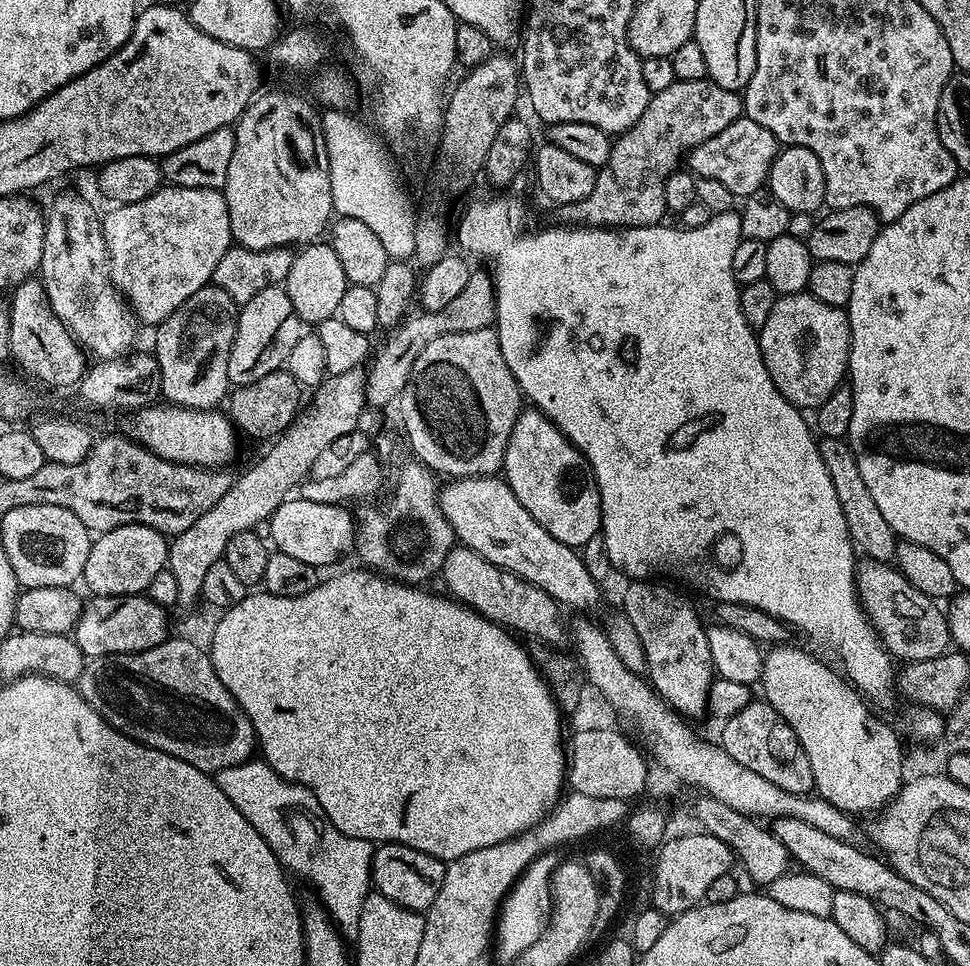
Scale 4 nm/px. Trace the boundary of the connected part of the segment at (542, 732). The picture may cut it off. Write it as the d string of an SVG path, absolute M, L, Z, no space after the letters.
M356 566L353 572L340 572L337 576L330 577L329 580L328 577L321 579L320 584L314 586L314 590L310 590L310 594L302 594L298 598L282 598L281 596L271 596L269 592L263 590L256 591L253 596L252 593L245 595L242 602L238 602L232 608L227 609L219 617L210 649L212 665L218 674L218 678L226 686L226 690L230 690L230 694L238 702L238 706L250 718L250 722L256 731L256 739L259 751L262 753L262 759L279 776L286 778L291 784L300 784L304 788L309 788L318 798L318 802L322 806L322 810L330 818L330 822L334 822L334 826L338 826L338 830L342 830L342 834L350 834L354 838L362 838L373 842L405 844L414 850L422 850L439 860L451 862L470 854L474 850L482 850L486 846L494 846L498 842L506 842L510 838L522 835L526 830L530 830L534 825L539 824L560 803L562 793L566 788L566 748L562 740L560 744L560 719L562 719L562 713L556 706L555 698L552 696L547 681L541 675L535 661L529 656L527 647L509 629L501 628L493 620L488 620L486 617L477 614L477 612L471 611L465 604L460 603L455 598L449 598L447 595L444 595L445 597L431 596L430 593L424 592L428 590L423 587L402 584L398 580L389 580L387 576L365 570L360 566Z

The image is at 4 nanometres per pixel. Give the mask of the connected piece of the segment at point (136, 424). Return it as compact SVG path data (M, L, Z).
M157 402L146 408L135 409L132 416L122 428L123 435L138 441L144 448L160 458L166 458L175 464L193 464L196 467L223 467L228 466L236 454L236 439L238 433L231 420L220 410L179 408L176 404Z

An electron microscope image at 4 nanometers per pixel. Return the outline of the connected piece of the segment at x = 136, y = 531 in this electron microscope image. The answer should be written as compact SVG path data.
M127 524L126 526L118 526L109 532L99 533L90 546L90 558L86 558L82 584L89 588L89 593L92 596L123 598L147 593L154 574L158 574L158 570L162 570L167 565L169 543L169 537L165 536L163 532L141 524Z

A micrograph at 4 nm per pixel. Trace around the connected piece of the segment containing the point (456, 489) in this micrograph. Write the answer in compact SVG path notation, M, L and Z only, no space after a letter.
M499 475L452 478L441 489L441 508L452 532L463 547L482 554L494 566L513 572L518 578L538 586L568 608L592 608L600 598L600 588L584 565L581 553L546 534L538 522L514 498L514 490Z

